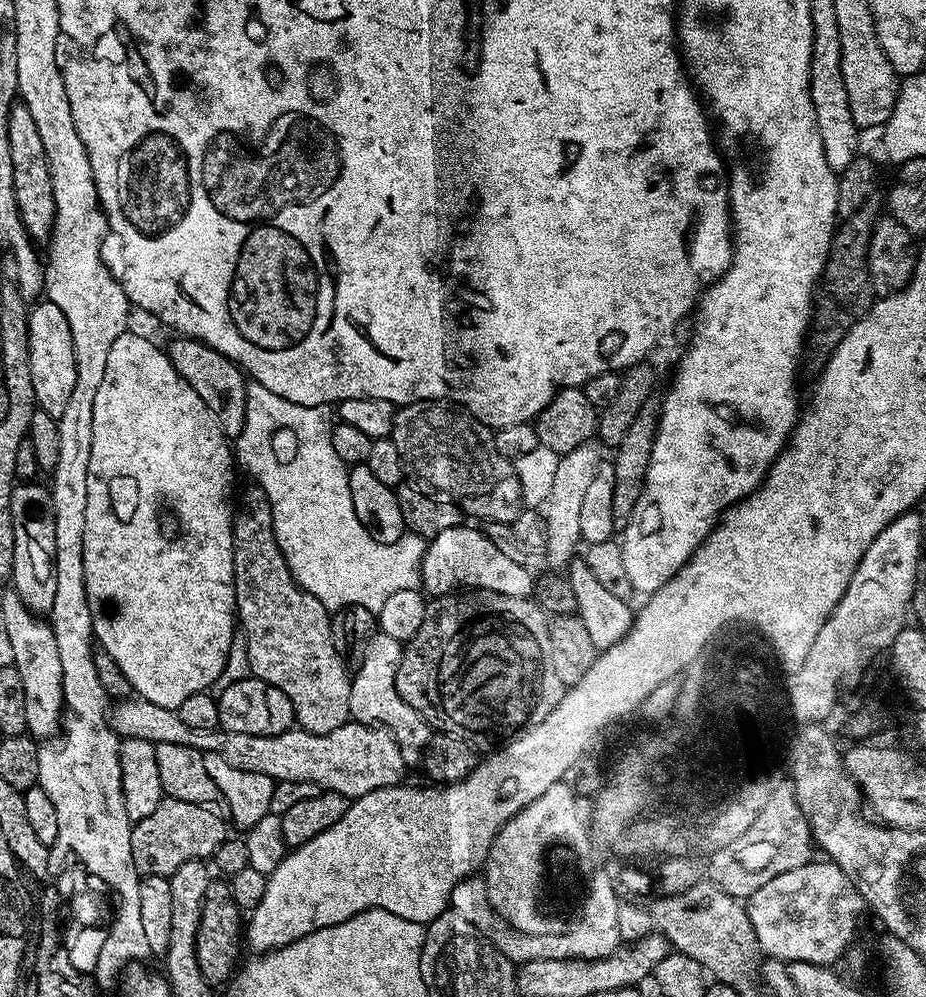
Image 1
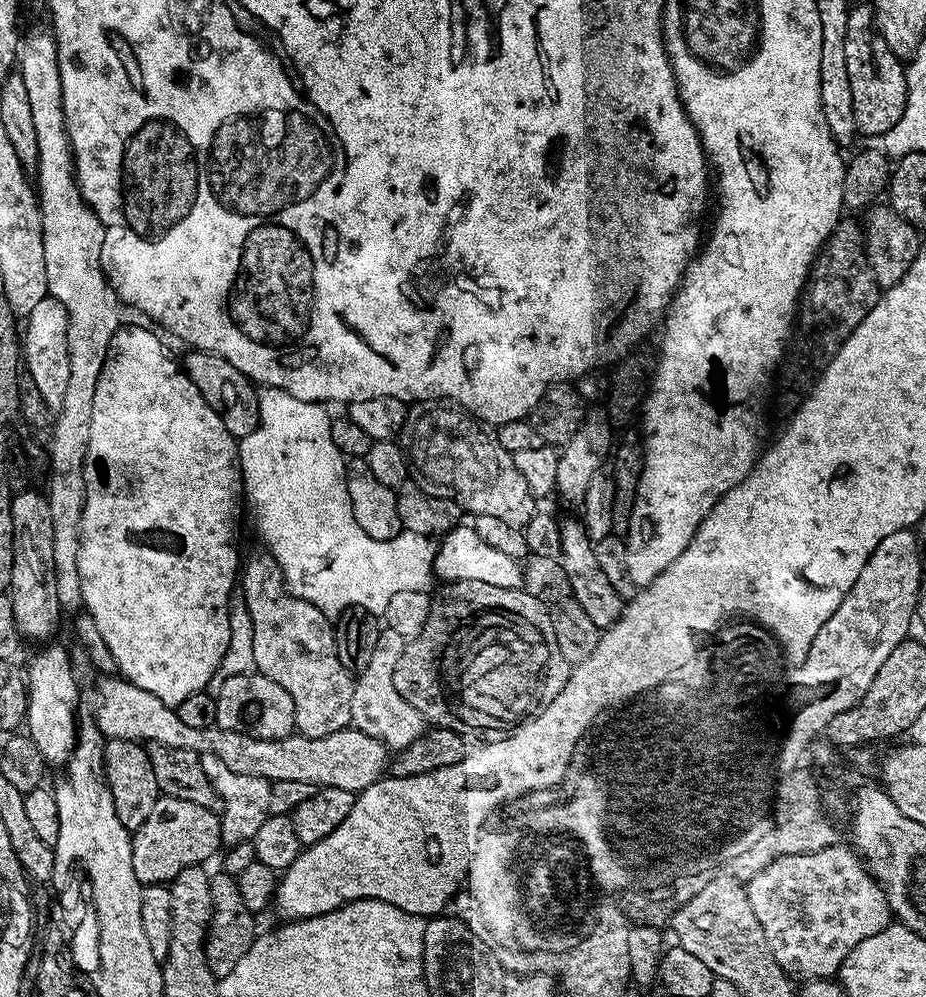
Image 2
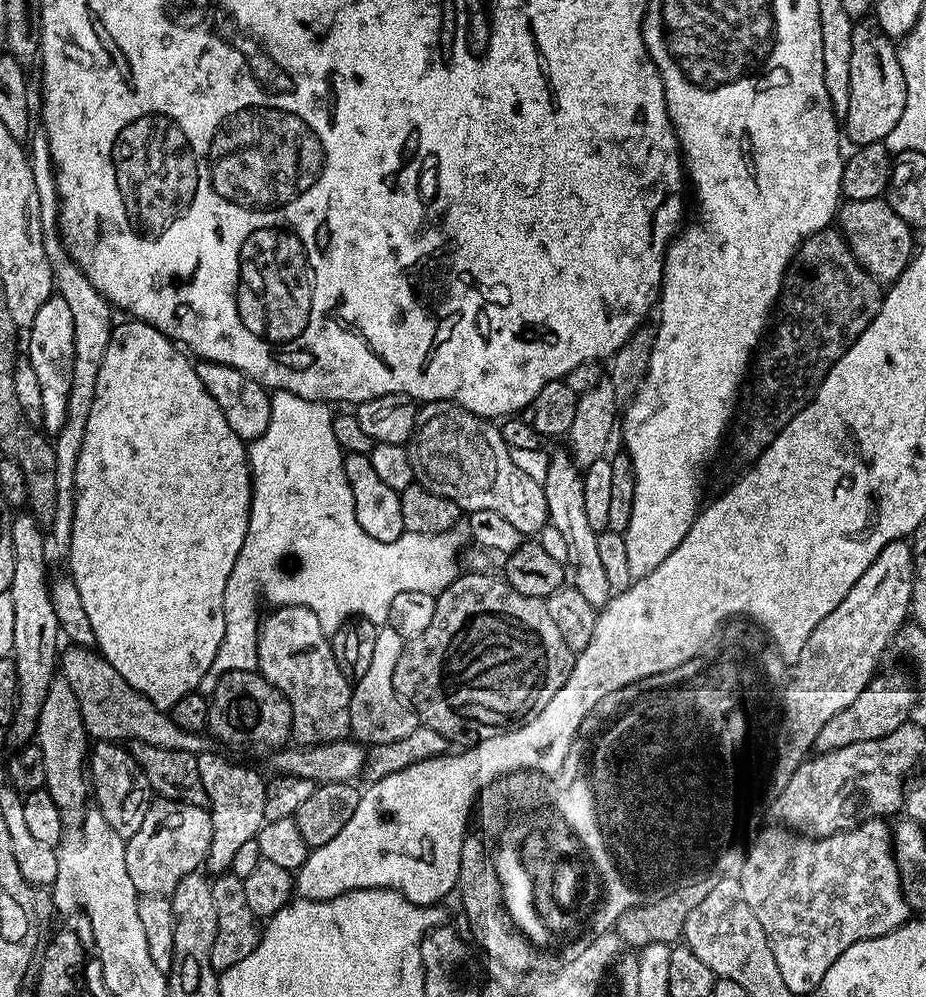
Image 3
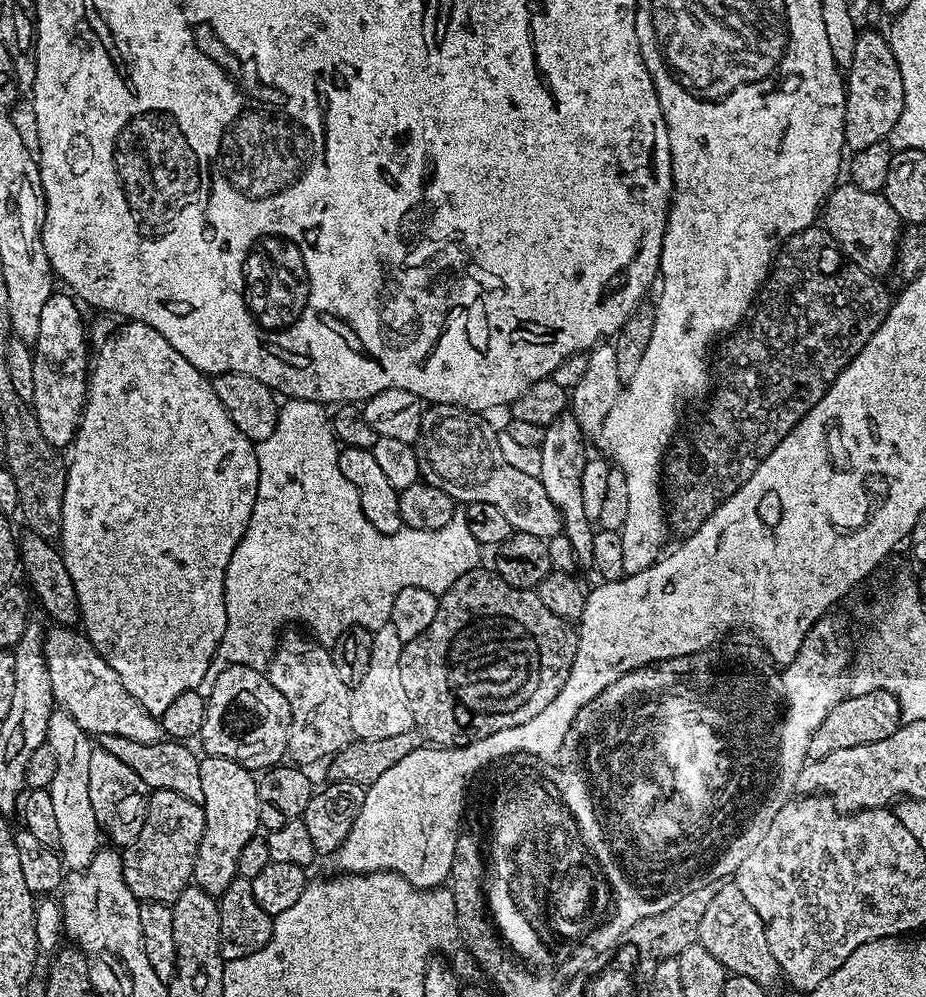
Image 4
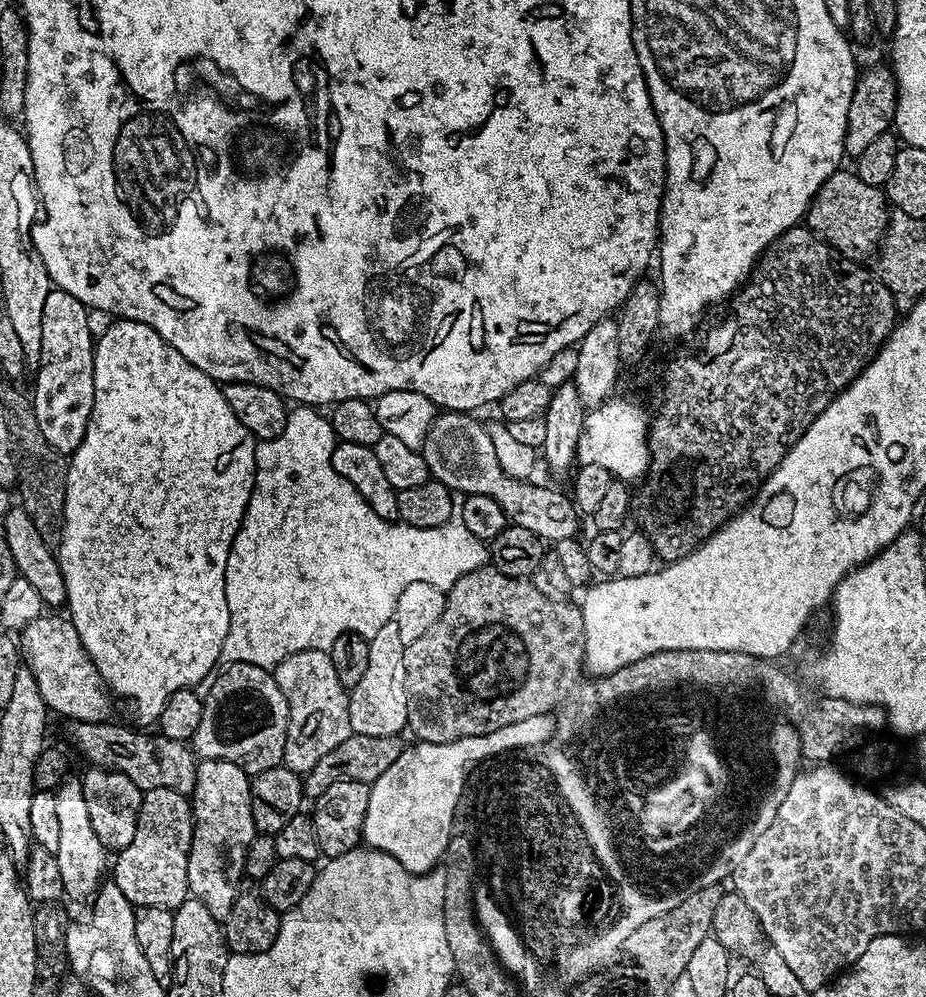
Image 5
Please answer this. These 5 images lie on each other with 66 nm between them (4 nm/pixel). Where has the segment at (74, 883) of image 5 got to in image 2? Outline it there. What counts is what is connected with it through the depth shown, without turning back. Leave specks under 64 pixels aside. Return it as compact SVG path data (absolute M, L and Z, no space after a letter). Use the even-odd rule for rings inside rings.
M48 642L32 656L32 661L26 664L28 678L28 709L26 710L26 735L42 750L45 765L67 765L72 757L76 745L76 729L78 715L76 707L79 706L80 690L76 686L76 678L72 674L72 660L68 652L57 642Z

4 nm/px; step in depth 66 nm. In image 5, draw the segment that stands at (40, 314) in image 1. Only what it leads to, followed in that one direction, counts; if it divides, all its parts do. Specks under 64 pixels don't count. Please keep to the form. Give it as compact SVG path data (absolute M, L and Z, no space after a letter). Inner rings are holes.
M53 287L52 291L46 294L46 306L42 309L42 354L40 355L40 364L34 370L36 393L31 393L30 399L42 435L46 437L46 442L50 442L53 450L61 454L71 454L78 450L78 446L82 446L82 438L86 438L86 426L92 422L92 411L94 410L94 332L92 336L92 324L88 321L88 316L90 316L89 309L85 308L82 302L78 302L78 298L74 298L74 294L66 294L58 287Z

